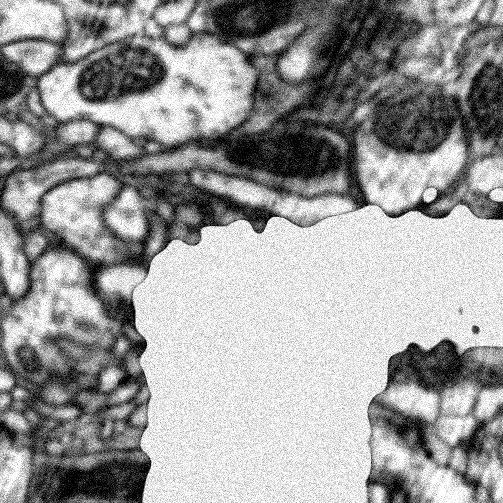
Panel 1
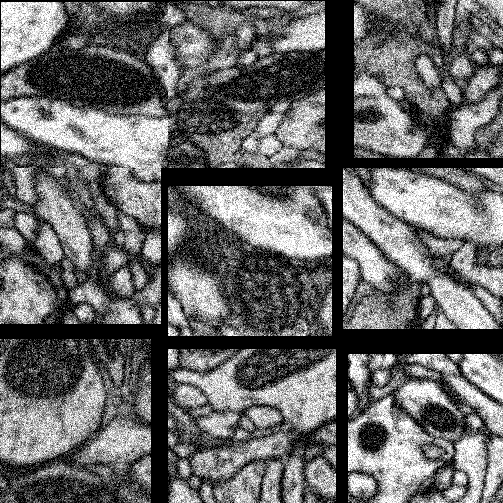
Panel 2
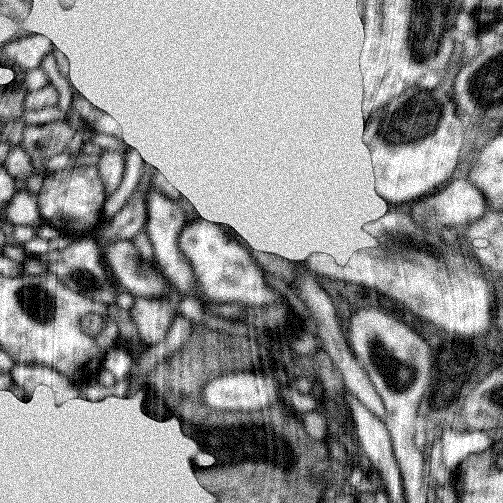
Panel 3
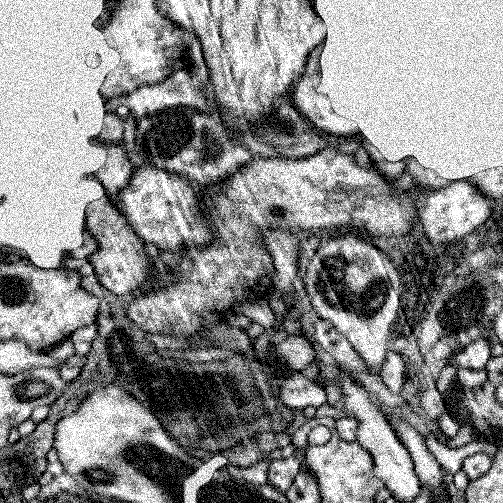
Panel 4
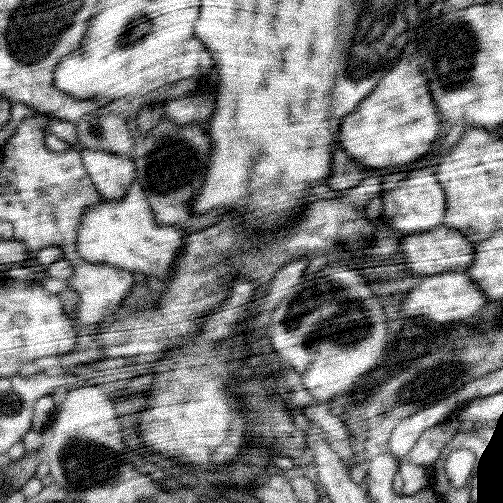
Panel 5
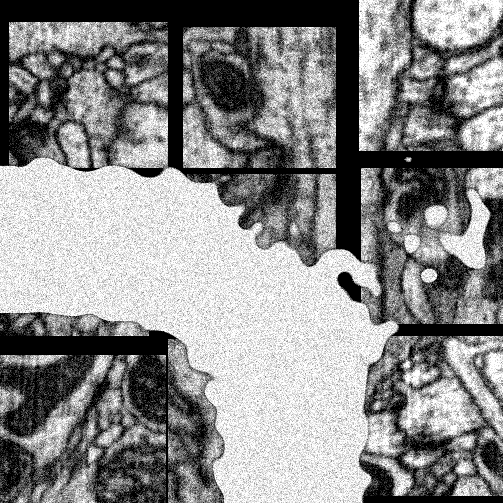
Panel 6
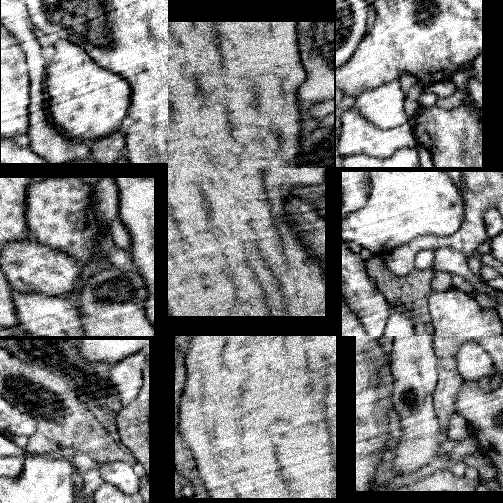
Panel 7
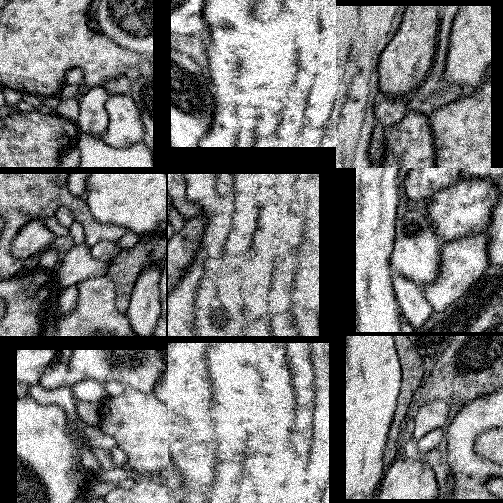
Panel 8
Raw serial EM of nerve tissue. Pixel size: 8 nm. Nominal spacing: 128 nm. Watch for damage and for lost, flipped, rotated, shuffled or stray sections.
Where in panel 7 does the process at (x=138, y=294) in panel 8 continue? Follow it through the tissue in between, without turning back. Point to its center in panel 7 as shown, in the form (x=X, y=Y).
(x=411, y=360)

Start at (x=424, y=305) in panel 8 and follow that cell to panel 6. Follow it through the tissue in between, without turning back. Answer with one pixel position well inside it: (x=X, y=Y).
(x=412, y=282)

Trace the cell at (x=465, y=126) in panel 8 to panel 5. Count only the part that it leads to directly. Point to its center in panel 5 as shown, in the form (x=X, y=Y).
(x=490, y=186)

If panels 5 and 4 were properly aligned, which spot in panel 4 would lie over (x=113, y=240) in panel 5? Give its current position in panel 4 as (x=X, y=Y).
(x=109, y=210)

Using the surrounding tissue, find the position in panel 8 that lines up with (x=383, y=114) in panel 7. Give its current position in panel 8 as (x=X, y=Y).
(x=105, y=114)

